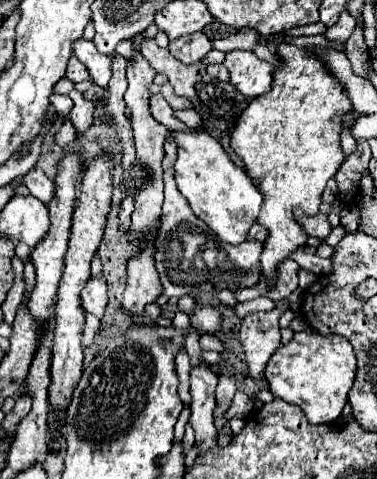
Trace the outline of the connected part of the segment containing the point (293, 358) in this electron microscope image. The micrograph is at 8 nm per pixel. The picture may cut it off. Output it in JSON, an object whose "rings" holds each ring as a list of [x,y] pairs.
{"rings":[[[314,329],[294,333],[290,343],[276,349],[264,371],[268,389],[274,397],[302,407],[312,425],[334,423],[340,417],[348,403],[348,391],[352,389],[354,375],[356,357],[350,341],[342,335],[320,335]]]}

